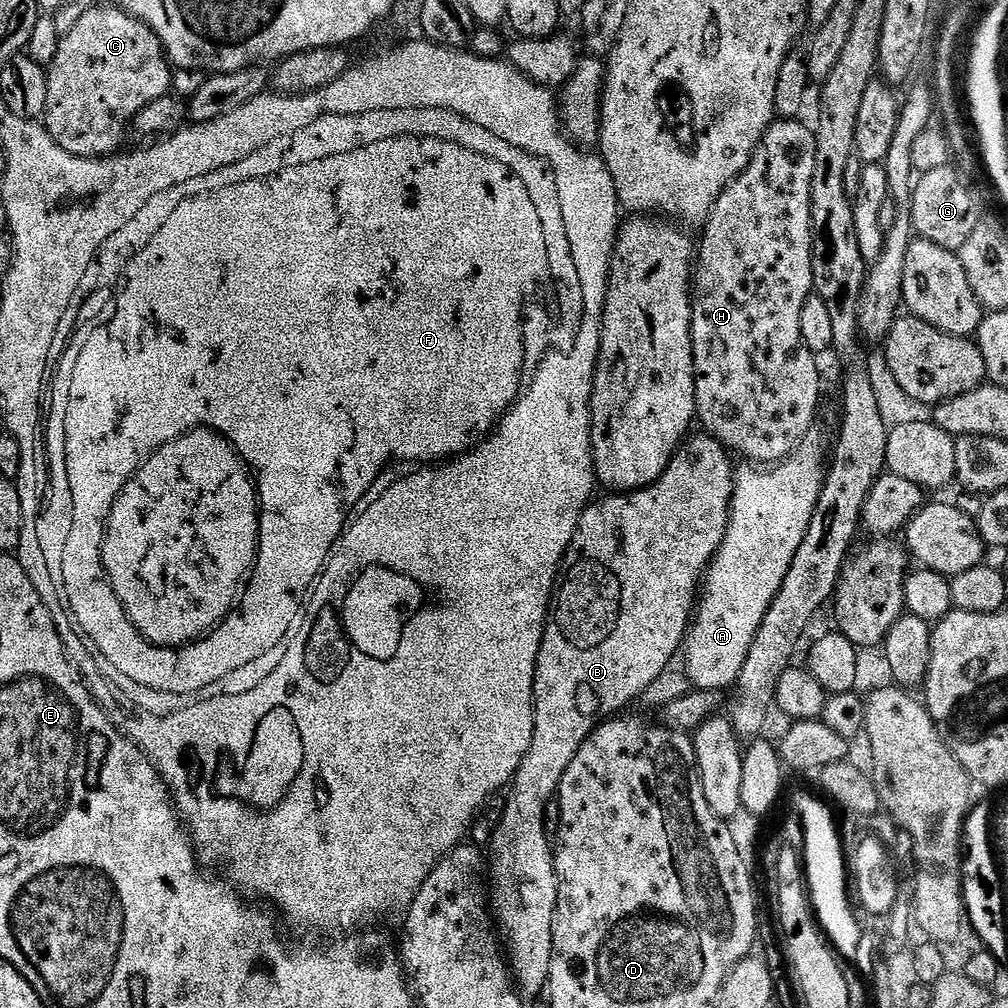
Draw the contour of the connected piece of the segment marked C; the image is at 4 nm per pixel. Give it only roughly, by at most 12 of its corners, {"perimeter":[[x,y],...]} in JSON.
{"perimeter":[[88,8],[47,65],[42,123],[75,156],[113,155],[169,95],[160,40]]}

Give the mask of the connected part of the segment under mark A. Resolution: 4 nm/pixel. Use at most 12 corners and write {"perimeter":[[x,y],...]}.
{"perimeter":[[812,430],[744,462],[682,645],[701,692],[735,685],[806,538]]}

